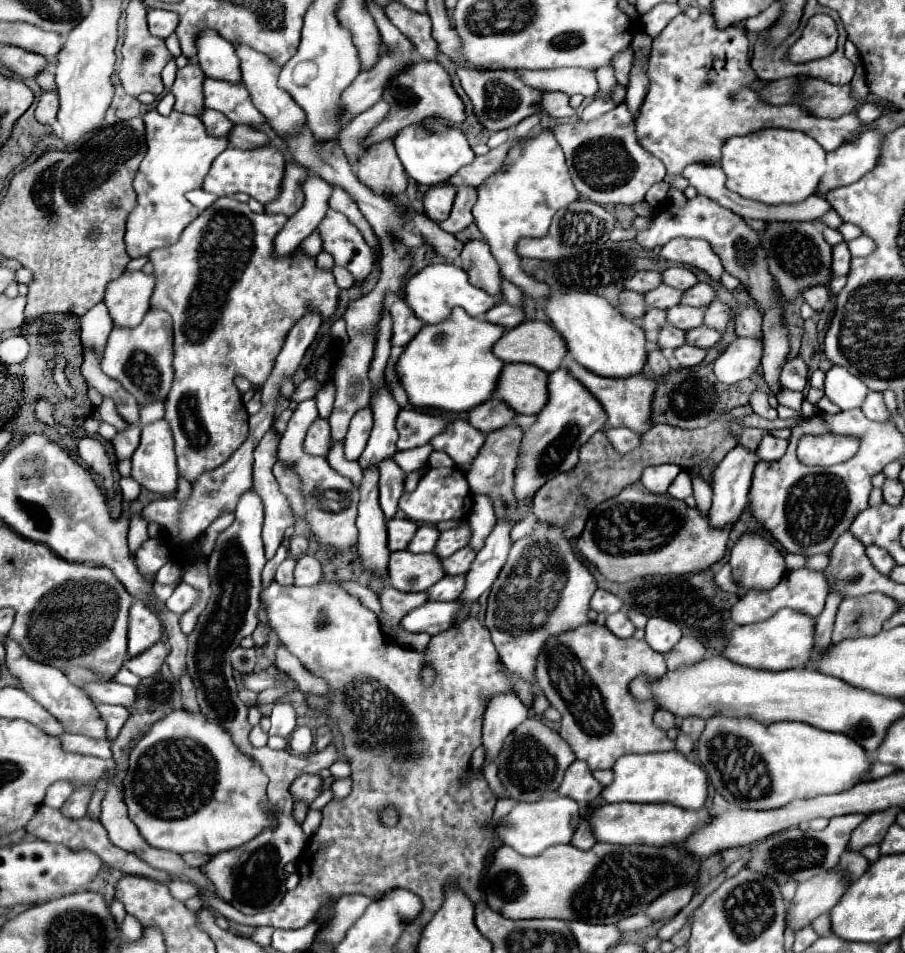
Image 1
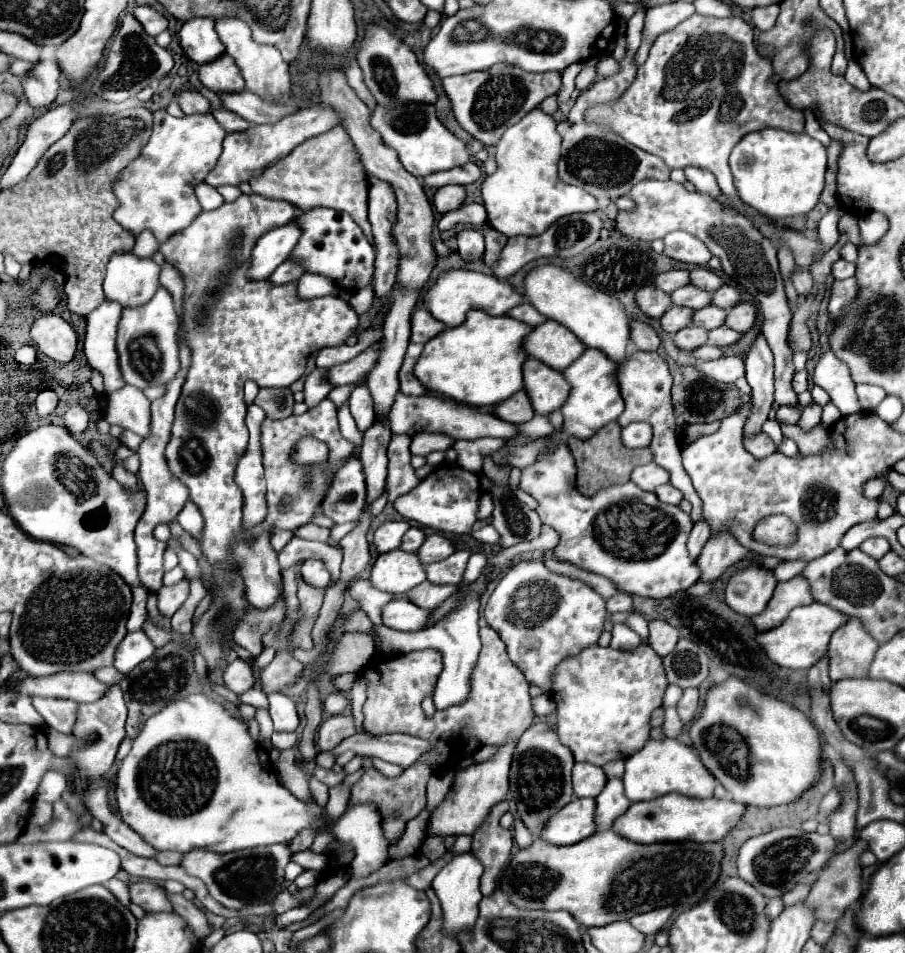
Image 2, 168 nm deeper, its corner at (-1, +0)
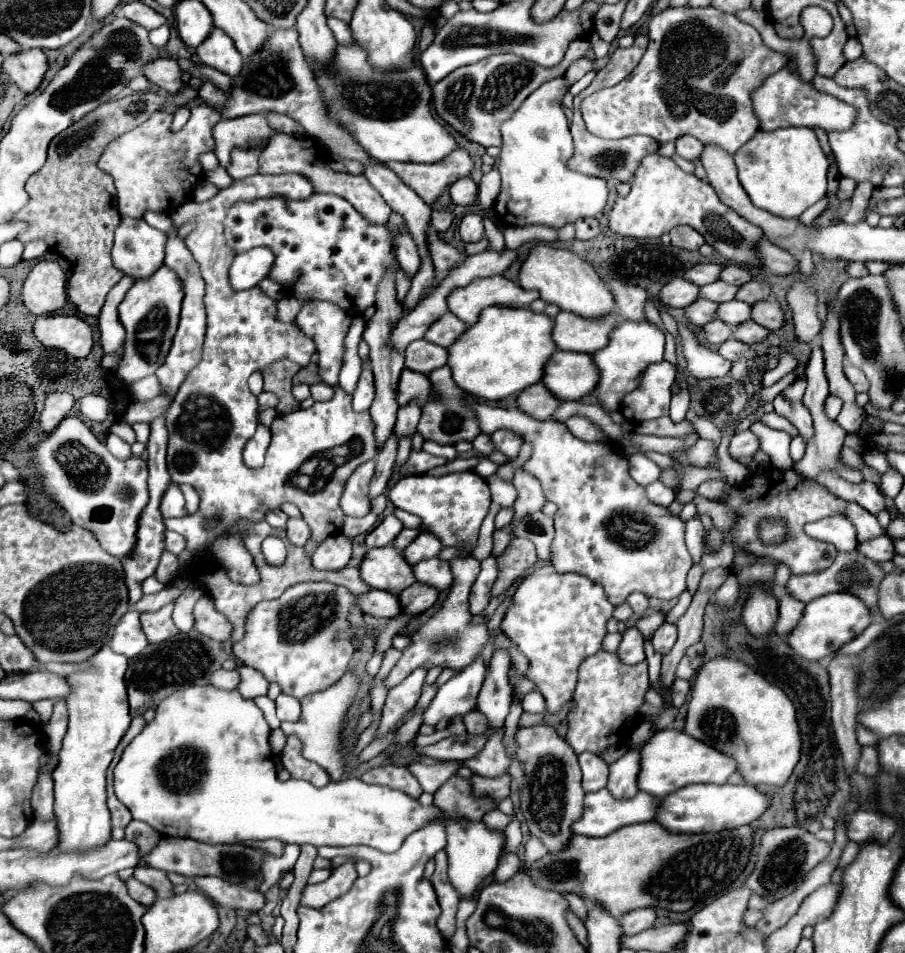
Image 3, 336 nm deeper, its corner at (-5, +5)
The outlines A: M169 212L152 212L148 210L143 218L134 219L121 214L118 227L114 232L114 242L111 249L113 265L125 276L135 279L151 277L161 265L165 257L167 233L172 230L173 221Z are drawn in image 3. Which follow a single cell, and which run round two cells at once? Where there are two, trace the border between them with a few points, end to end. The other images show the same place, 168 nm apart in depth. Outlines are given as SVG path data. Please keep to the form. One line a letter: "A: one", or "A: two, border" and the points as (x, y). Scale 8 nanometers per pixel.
A: two, border (142, 218), (151, 226), (166, 234)

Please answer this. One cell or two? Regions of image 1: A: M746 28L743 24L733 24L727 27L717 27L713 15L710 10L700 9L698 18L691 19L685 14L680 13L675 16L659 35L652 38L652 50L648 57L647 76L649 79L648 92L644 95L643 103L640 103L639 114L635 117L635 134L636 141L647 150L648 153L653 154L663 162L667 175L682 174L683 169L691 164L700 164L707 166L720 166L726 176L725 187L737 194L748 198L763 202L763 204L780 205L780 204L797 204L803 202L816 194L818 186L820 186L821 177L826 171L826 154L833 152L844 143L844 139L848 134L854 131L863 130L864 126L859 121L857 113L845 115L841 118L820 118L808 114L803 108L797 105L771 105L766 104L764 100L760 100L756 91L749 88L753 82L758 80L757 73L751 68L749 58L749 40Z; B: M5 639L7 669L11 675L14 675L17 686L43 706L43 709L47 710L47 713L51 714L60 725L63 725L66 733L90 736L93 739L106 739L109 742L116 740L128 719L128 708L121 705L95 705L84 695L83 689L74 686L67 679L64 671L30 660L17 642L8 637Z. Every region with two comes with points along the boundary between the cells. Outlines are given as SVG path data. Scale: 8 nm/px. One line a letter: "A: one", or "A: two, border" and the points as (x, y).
A: two, border (827, 153), (803, 131), (787, 127), (767, 127), (729, 137), (721, 146), (720, 165)
B: two, border (96, 705), (96, 710), (103, 720), (106, 738)

